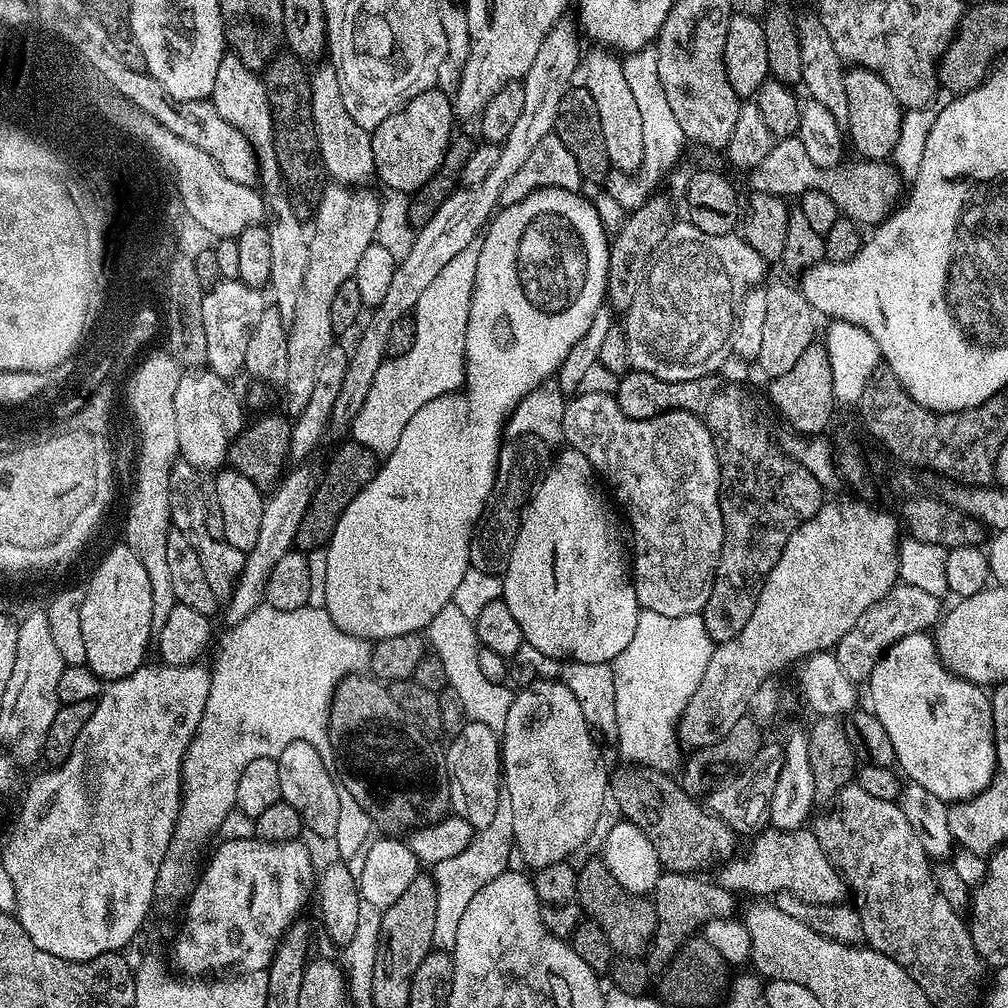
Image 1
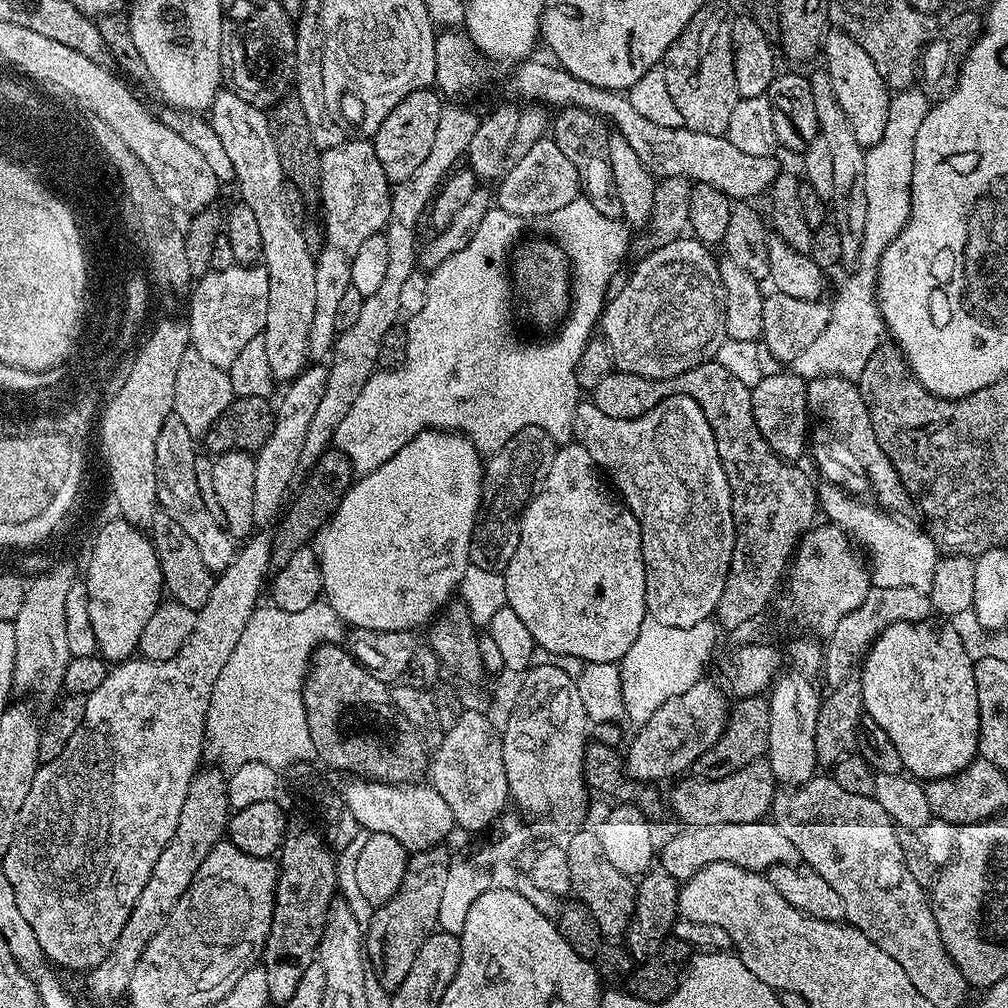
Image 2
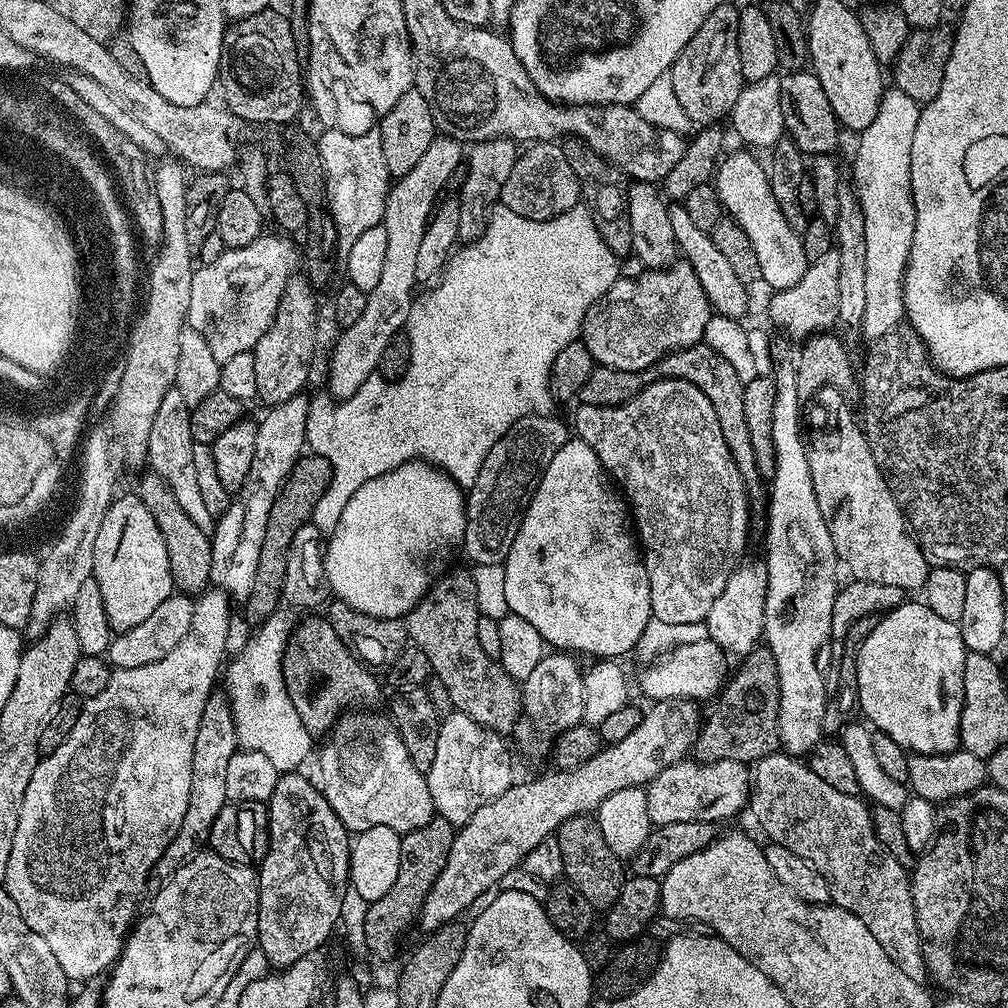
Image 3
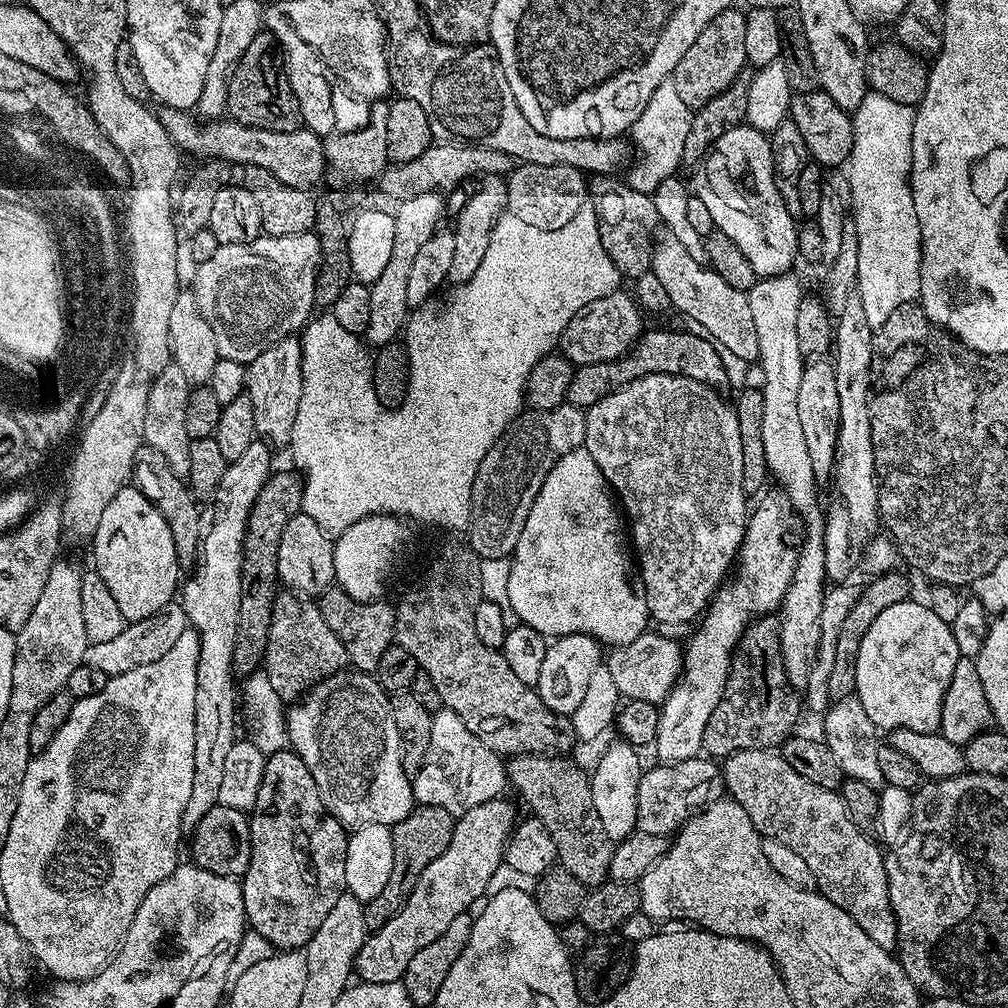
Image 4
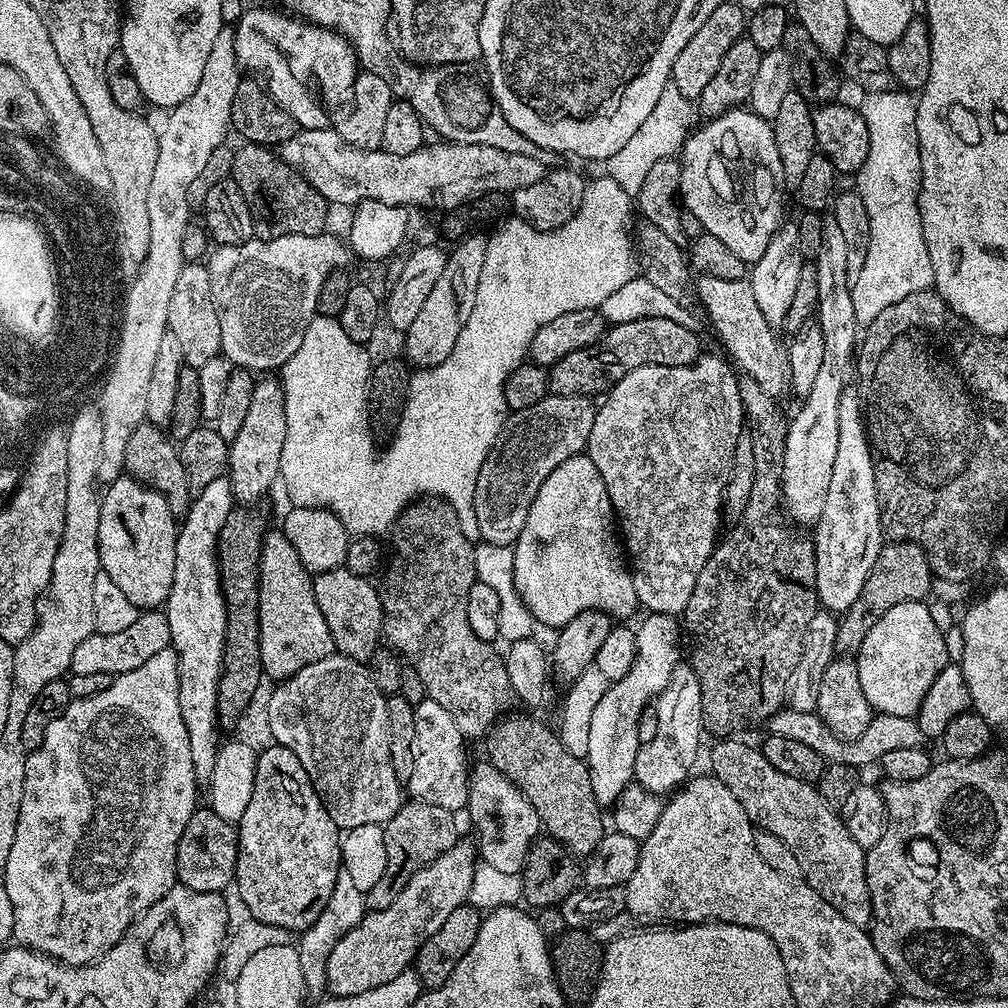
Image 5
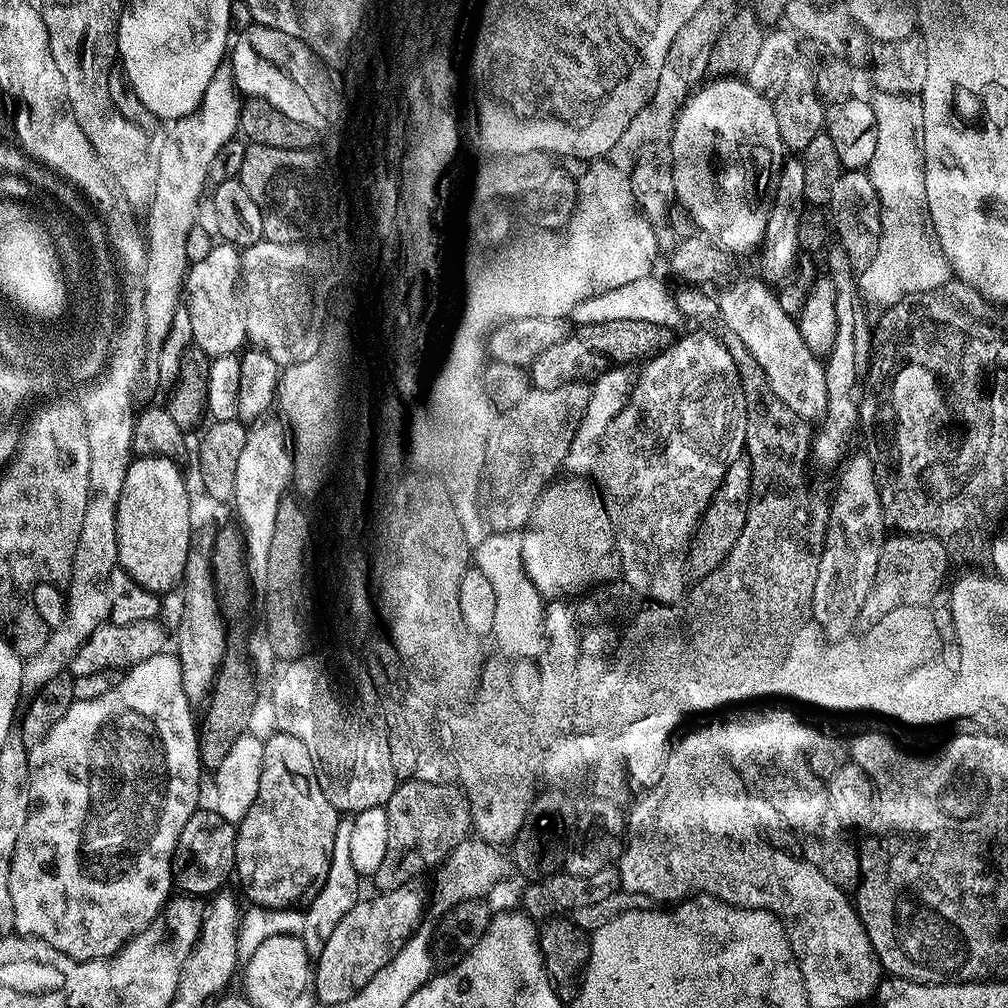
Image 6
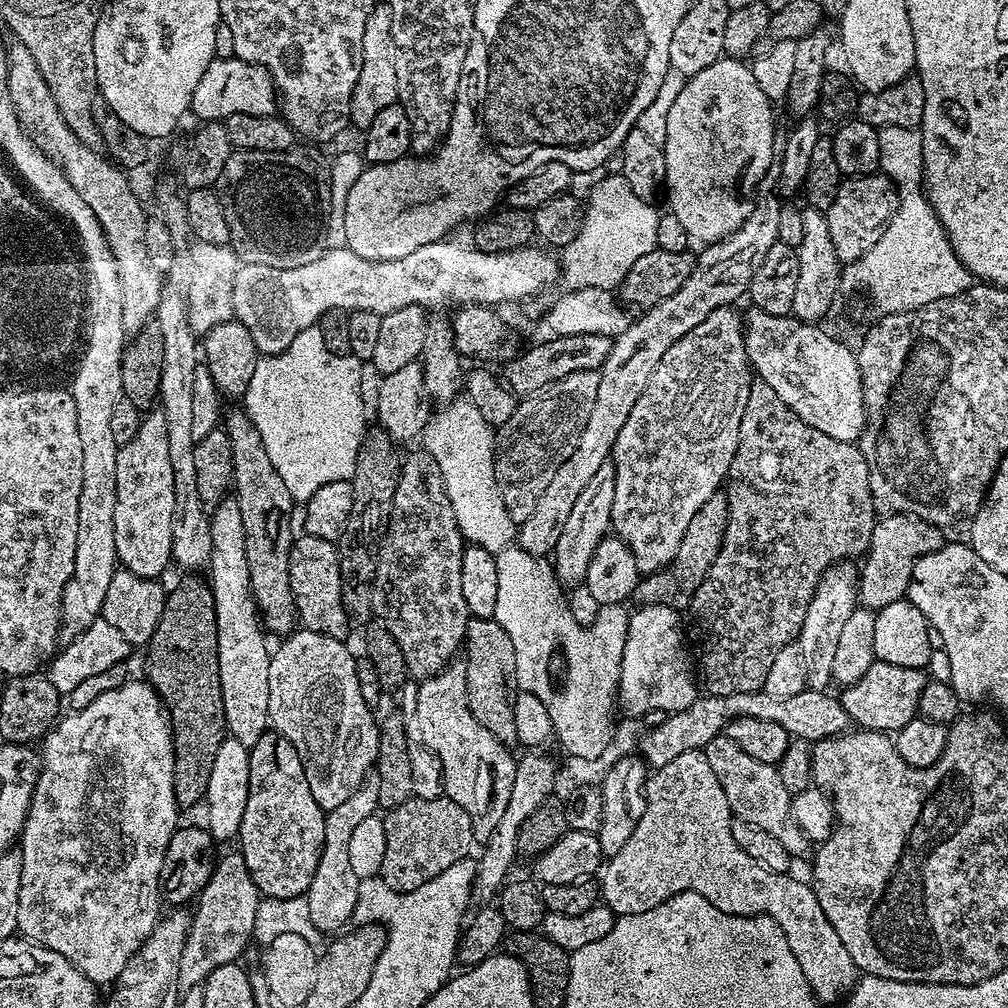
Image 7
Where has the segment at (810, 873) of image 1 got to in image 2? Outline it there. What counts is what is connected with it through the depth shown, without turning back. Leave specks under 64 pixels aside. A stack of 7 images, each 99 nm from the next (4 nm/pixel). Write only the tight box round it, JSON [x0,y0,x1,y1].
[658,819,798,882]

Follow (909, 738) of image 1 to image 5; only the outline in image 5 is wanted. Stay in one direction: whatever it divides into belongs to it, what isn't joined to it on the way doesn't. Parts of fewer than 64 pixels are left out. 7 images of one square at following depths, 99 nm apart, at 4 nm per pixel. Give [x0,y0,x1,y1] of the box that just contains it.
[854,600,950,717]

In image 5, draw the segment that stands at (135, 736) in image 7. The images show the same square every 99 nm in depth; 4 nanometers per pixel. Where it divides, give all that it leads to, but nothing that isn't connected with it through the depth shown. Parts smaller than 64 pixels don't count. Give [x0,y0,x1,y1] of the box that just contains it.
[6,647,198,966]

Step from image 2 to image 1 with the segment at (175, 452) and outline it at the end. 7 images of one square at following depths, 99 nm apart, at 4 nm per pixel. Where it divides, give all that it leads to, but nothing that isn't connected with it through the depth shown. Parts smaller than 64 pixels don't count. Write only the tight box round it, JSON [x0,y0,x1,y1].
[167,459,246,600]

